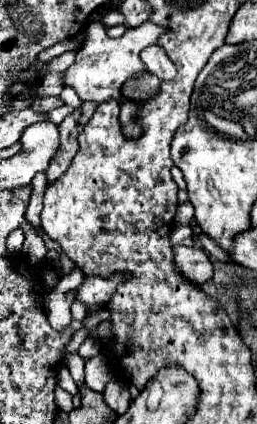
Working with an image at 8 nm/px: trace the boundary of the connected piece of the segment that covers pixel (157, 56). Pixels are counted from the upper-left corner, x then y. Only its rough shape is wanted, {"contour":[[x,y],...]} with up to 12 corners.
{"contour":[[160,46],[142,52],[142,62],[160,80],[174,80],[176,66]]}

